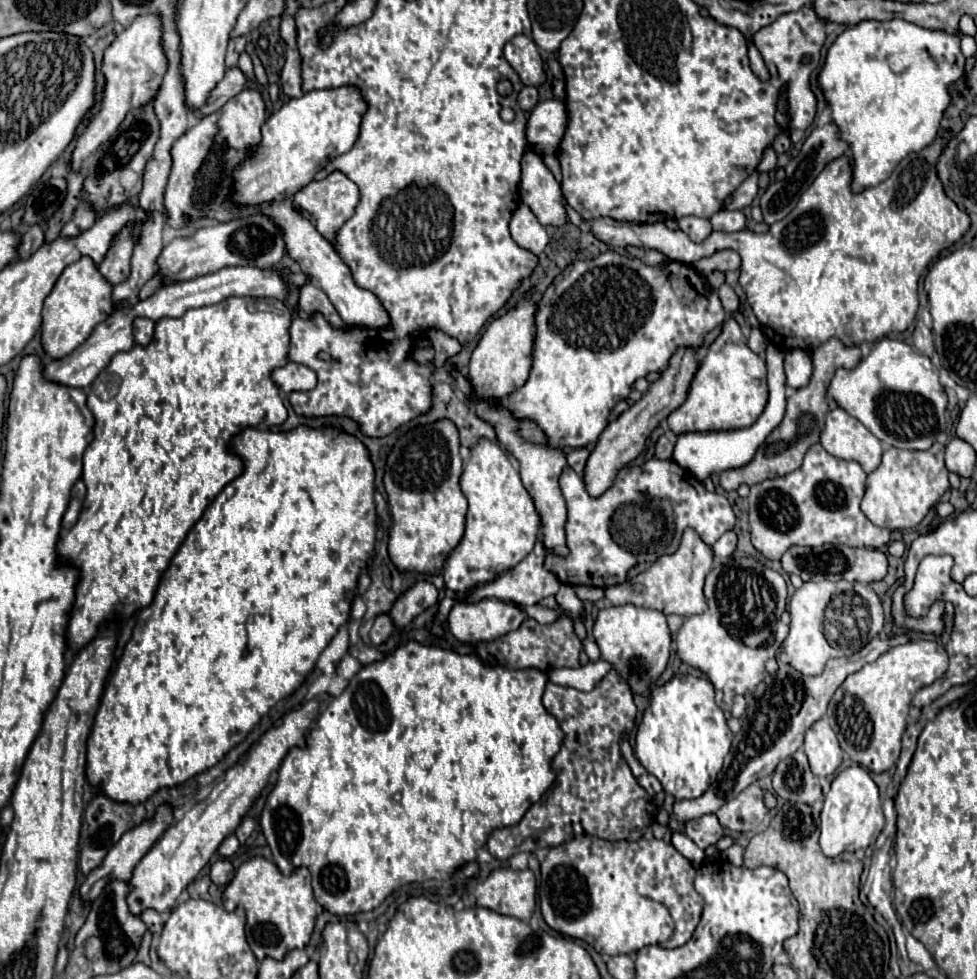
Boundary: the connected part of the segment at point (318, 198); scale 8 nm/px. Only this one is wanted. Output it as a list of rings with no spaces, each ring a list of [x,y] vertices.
[[[330,173],[330,175],[328,175],[326,179],[322,179],[322,181],[310,181],[306,187],[302,187],[302,189],[294,195],[294,201],[296,201],[308,215],[312,215],[318,233],[320,233],[326,241],[330,241],[330,243],[334,243],[334,239],[336,239],[338,229],[342,227],[342,223],[344,223],[348,217],[352,217],[354,207],[358,205],[358,199],[360,199],[358,187],[356,187],[348,177],[344,177],[342,173]]]

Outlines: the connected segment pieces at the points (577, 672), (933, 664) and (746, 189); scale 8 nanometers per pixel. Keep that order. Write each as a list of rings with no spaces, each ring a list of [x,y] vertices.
[[[598,659],[588,665],[580,665],[576,669],[562,667],[562,669],[550,669],[548,679],[558,685],[574,687],[578,691],[592,691],[594,685],[612,669],[612,665],[604,659]]]
[[[916,639],[880,655],[874,663],[848,675],[828,705],[828,723],[850,759],[874,773],[888,771],[900,755],[900,737],[908,725],[908,711],[918,689],[932,685],[948,669],[948,655],[934,639]]]
[[[754,171],[748,178],[750,179],[746,179],[726,200],[726,204],[724,205],[725,210],[742,210],[755,199],[759,191],[757,179],[759,178],[758,171]]]

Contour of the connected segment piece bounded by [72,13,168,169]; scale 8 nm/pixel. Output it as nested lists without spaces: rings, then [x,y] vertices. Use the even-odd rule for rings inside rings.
[[[154,13],[138,15],[106,47],[104,63],[102,63],[102,73],[106,79],[104,89],[102,89],[102,105],[100,105],[100,111],[90,117],[88,127],[78,137],[78,143],[76,143],[76,149],[72,155],[72,165],[76,165],[76,169],[80,169],[80,165],[84,165],[86,157],[94,149],[98,149],[104,141],[108,141],[108,137],[124,121],[128,109],[132,109],[136,105],[144,105],[144,101],[150,101],[154,97],[156,89],[162,83],[164,73],[168,71],[168,59],[164,53],[162,35],[164,35],[164,27],[162,27],[160,15],[154,15]]]

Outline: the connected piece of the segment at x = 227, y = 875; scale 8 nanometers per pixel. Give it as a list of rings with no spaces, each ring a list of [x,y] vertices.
[[[216,859],[210,867],[210,877],[216,885],[224,887],[232,877],[234,877],[234,867],[228,859]]]

